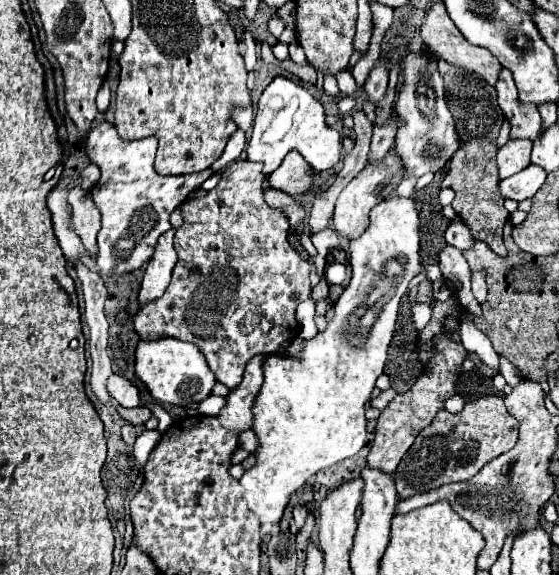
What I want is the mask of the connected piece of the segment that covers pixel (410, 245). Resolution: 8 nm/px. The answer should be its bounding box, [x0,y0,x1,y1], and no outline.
[240,197,442,525]

